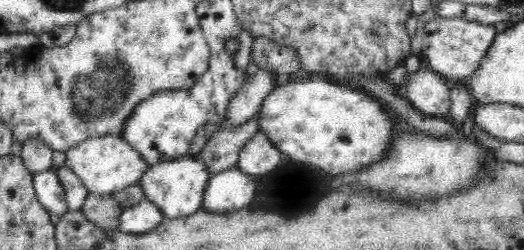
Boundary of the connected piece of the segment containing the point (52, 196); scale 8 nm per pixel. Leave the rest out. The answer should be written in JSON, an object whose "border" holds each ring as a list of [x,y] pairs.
{"border":[[[54,168],[33,173],[33,187],[38,202],[51,214],[66,214],[69,211],[66,193],[61,185],[60,176]]]}

